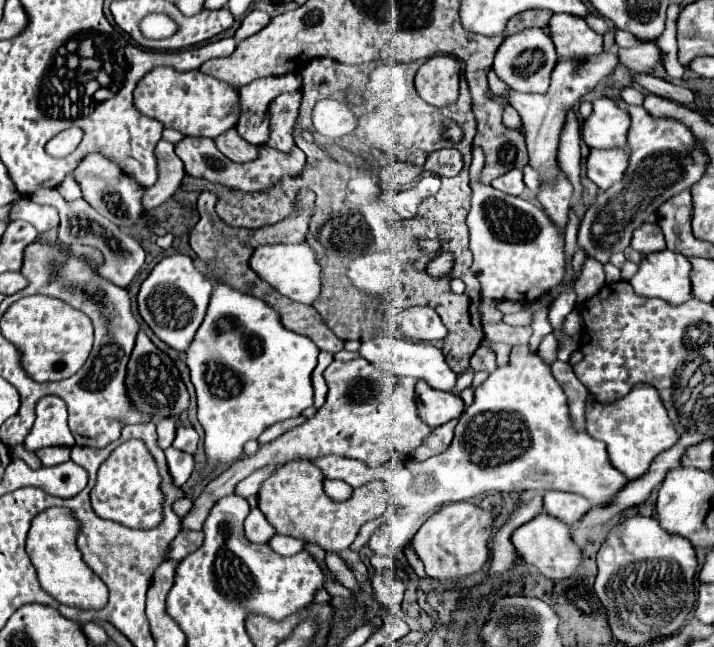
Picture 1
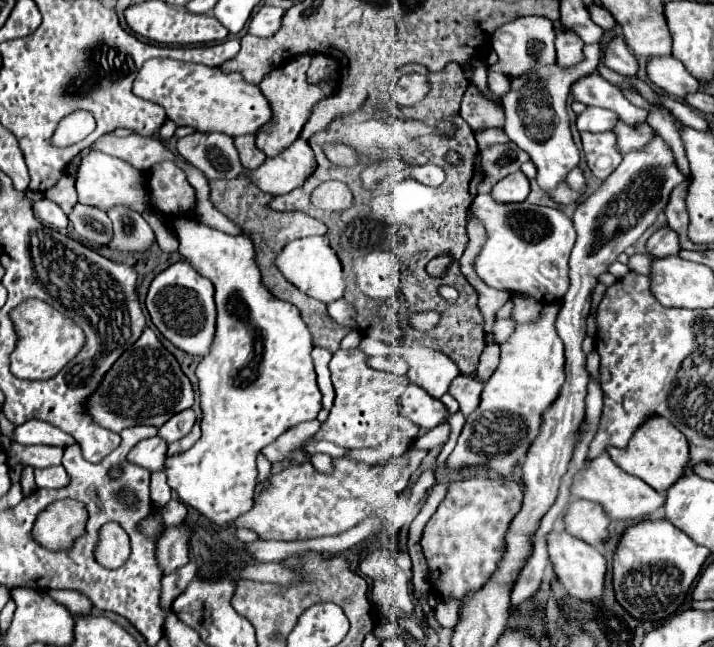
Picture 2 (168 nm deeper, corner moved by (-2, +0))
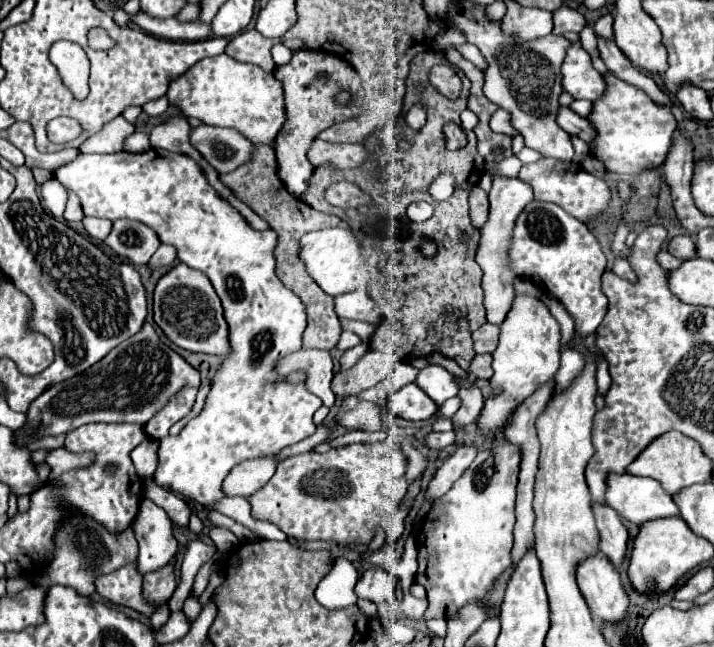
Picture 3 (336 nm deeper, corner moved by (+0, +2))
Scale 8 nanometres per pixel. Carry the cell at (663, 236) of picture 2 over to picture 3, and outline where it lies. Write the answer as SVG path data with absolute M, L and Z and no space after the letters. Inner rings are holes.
M675 236L667 244L667 252L679 260L687 260L695 256L695 240L691 236Z

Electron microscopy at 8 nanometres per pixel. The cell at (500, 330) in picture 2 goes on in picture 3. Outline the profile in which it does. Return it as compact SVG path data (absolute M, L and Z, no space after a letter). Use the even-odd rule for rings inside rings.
M483 324L479 330L473 332L473 342L475 342L475 352L493 352L497 348L499 340L499 326L495 324Z

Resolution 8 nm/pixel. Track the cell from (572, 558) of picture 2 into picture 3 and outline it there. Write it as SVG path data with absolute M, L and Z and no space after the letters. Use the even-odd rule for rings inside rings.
M601 554L585 558L575 568L577 586L595 618L617 622L625 616L629 598L615 566Z

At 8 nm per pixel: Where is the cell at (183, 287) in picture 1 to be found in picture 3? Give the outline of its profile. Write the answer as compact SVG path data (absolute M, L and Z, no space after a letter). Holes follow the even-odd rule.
M177 264L165 276L159 278L153 294L153 312L155 322L163 330L163 334L189 352L203 354L227 354L227 322L223 320L219 296L215 294L209 278L189 268L187 264Z

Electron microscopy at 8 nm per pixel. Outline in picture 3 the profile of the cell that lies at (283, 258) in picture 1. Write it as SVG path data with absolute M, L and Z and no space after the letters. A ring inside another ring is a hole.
M337 226L337 228L309 232L301 238L299 246L301 246L299 258L303 260L307 274L315 280L315 284L319 284L319 288L325 294L339 296L339 294L353 292L355 288L367 284L369 262L361 256L361 246L349 228Z

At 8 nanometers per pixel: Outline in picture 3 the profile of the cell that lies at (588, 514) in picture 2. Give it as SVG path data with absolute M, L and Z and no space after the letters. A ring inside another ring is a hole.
M591 502L595 520L597 520L597 530L599 530L599 550L615 564L619 566L625 550L627 550L627 528L623 526L621 518L613 508L607 508L605 504Z

